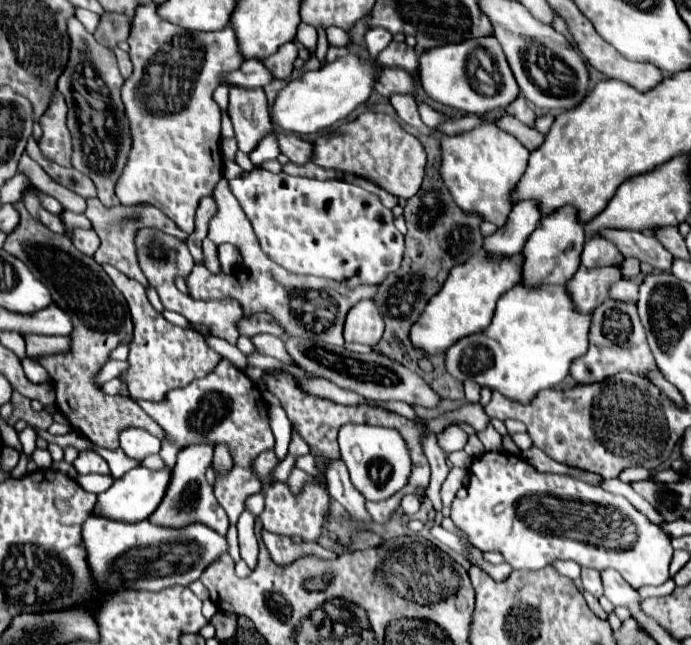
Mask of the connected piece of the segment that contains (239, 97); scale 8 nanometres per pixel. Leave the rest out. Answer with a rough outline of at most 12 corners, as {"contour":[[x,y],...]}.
{"contour":[[231,85],[229,117],[239,151],[273,133],[265,91]]}

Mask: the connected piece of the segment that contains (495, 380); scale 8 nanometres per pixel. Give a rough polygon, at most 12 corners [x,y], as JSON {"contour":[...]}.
{"contour":[[565,285],[509,289],[445,353],[457,381],[531,403],[587,351]]}

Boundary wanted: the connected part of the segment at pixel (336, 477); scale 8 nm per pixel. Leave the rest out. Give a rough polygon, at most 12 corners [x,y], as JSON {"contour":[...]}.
{"contour":[[343,461],[327,467],[331,512],[357,523],[373,521],[365,499],[351,485]]}

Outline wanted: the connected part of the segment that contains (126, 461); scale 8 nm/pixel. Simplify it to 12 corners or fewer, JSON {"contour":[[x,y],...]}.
{"contour":[[121,447],[95,451],[109,463],[113,477],[141,467],[141,461],[127,457]]}

